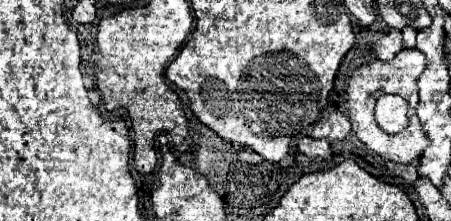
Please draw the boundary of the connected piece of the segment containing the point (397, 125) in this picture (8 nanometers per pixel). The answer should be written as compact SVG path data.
M380 96L376 102L376 122L388 134L398 134L408 126L408 104L402 96Z

